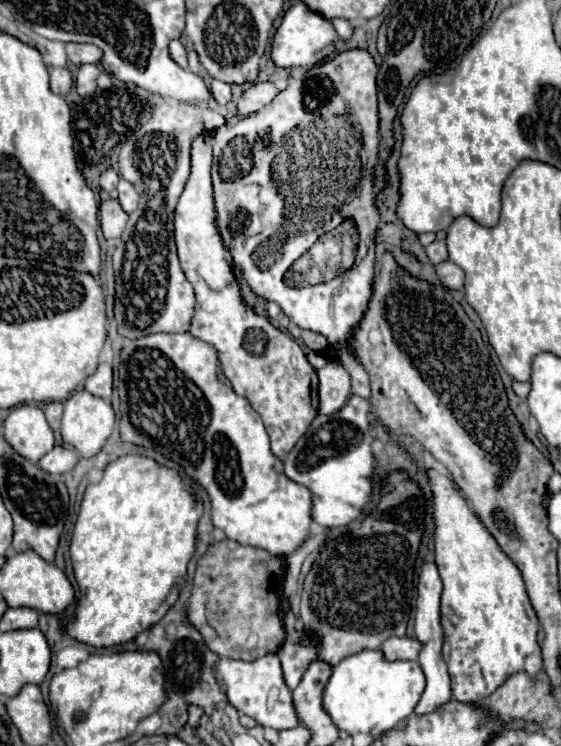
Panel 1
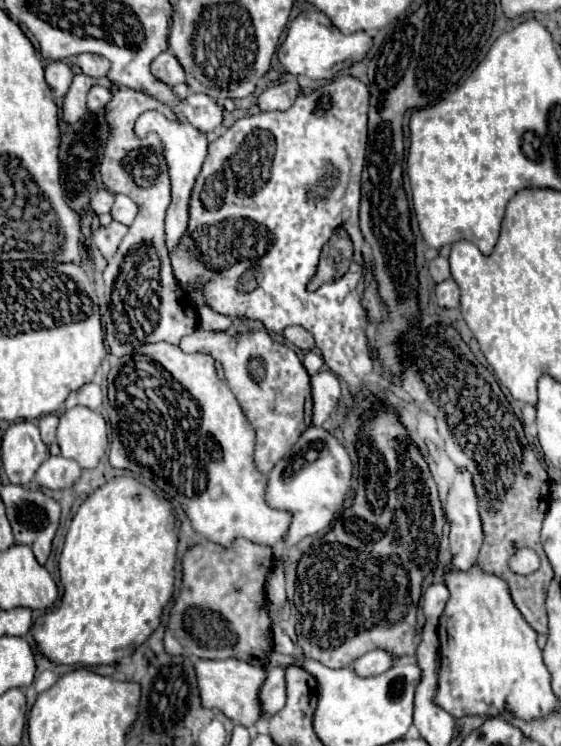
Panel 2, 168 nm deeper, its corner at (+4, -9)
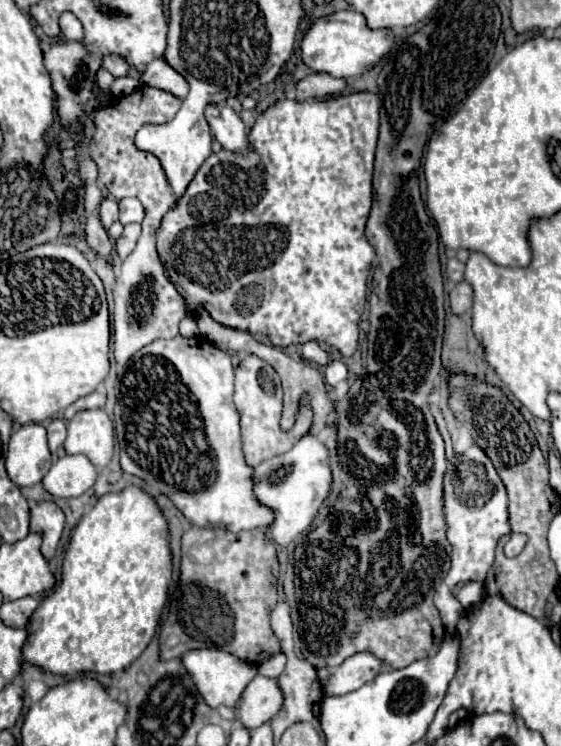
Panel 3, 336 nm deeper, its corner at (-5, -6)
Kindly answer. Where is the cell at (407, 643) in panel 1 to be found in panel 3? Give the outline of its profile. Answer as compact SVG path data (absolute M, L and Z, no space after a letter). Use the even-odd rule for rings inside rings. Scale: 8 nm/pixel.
M369 652L353 654L347 658L341 666L333 668L329 672L327 682L323 682L323 696L341 696L347 692L353 692L373 680L379 674L381 660L377 660Z

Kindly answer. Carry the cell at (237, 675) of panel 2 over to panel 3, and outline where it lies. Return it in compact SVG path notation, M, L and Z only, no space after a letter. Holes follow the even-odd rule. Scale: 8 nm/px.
M199 648L199 650L189 650L181 656L181 664L185 664L185 670L189 672L191 680L197 684L197 690L201 692L203 700L207 702L207 706L217 708L221 704L225 706L235 706L243 688L249 684L249 680L253 680L253 676L257 674L257 668L243 662L241 658L219 650L219 648Z

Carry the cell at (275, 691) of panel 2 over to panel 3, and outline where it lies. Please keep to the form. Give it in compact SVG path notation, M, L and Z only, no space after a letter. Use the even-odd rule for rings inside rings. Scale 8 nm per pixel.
M255 676L245 692L241 694L241 700L237 702L237 720L247 730L255 730L261 724L269 722L281 708L283 694L277 686L277 680Z

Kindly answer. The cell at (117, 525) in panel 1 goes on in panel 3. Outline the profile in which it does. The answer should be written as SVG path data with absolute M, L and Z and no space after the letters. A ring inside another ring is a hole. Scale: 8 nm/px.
M129 486L119 494L105 494L97 500L97 504L91 508L91 512L87 512L81 522L75 526L75 536L71 534L69 540L69 548L65 552L63 558L63 570L61 570L61 584L55 586L55 590L51 594L47 594L41 602L41 606L33 612L33 616L27 622L27 632L29 638L23 646L23 660L41 668L43 672L55 674L55 676L75 676L75 674L87 674L87 672L97 672L97 674L115 674L119 670L125 670L129 664L133 664L141 652L147 648L147 644L151 642L157 626L159 626L159 618L161 618L161 610L165 606L167 600L167 590L169 590L169 582L171 582L171 550L169 550L169 528L167 528L167 520L163 518L157 502L145 494L143 490Z

